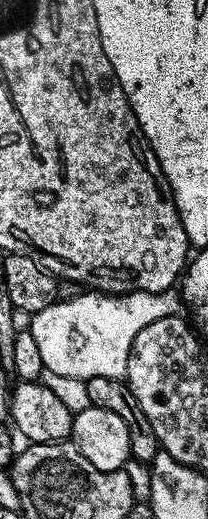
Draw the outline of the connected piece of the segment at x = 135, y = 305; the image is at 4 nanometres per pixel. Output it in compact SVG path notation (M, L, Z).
M174 288L160 293L136 291L112 295L98 291L83 291L67 300L56 299L49 307L30 318L29 328L33 339L37 339L37 347L41 351L41 363L44 369L56 372L57 375L73 376L87 382L94 377L126 378L129 355L133 347L133 339L149 327L149 323L157 323L157 319L178 317L184 312L183 298Z

